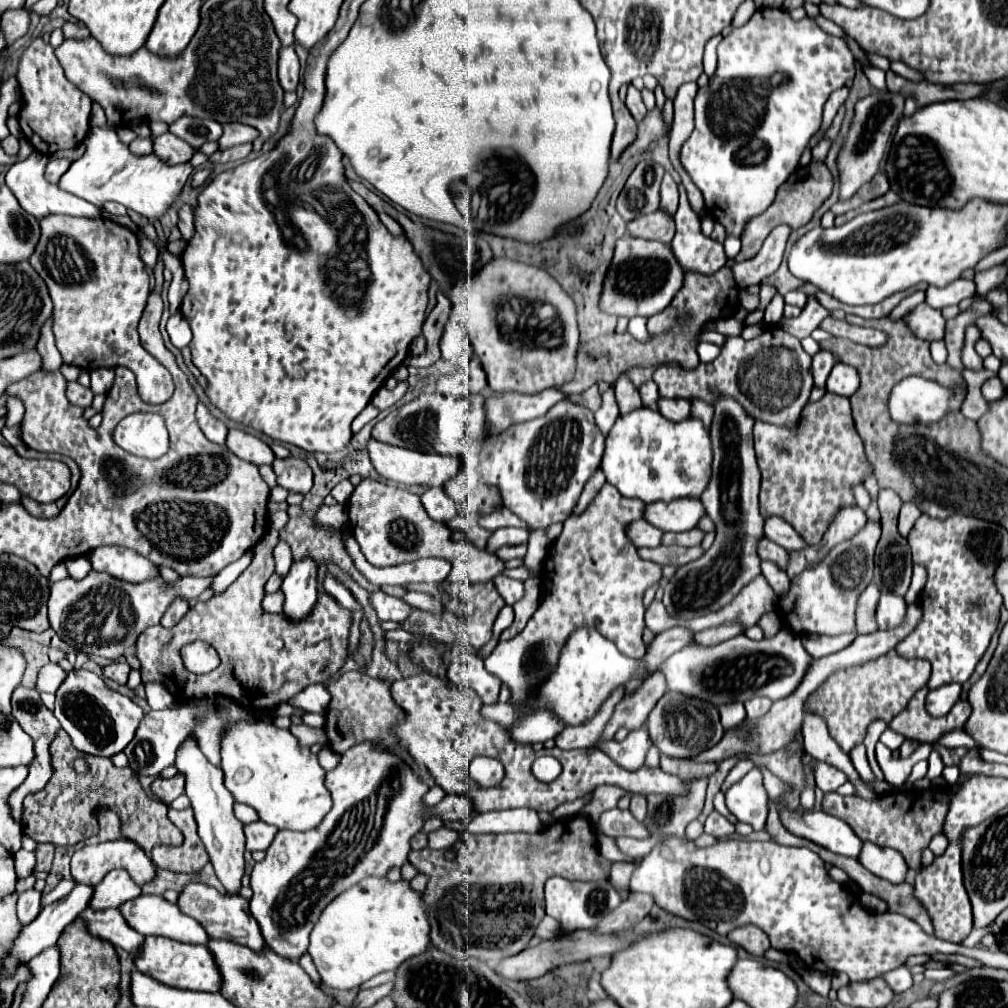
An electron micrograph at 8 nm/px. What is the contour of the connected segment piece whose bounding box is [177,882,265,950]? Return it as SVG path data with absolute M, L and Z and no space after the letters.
M191 882L183 888L177 900L179 910L183 910L187 916L197 920L203 930L209 934L209 938L223 938L231 942L239 942L251 950L263 950L265 942L259 932L259 926L255 918L249 912L249 902L239 894L219 894L213 886L203 882Z

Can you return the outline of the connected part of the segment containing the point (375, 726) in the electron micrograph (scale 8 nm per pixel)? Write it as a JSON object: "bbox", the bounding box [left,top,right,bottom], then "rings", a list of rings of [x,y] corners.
{"bbox":[325,670,403,754],"rings":[[[359,670],[345,672],[327,684],[331,700],[325,712],[325,732],[327,732],[329,748],[333,752],[343,754],[347,752],[347,748],[361,744],[361,740],[371,740],[377,746],[383,744],[383,748],[393,746],[389,744],[393,742],[391,730],[393,724],[403,716],[403,712],[399,712],[399,706],[395,706],[389,686],[391,686],[389,682],[375,680]]]}

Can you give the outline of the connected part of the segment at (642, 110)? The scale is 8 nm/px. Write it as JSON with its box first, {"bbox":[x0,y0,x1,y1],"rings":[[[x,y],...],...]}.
{"bbox":[625,86,647,122],"rings":[[[629,86],[629,90],[627,90],[627,100],[625,100],[625,104],[627,104],[631,116],[633,116],[637,122],[643,120],[643,116],[647,114],[647,108],[645,108],[645,104],[643,104],[643,100],[641,100],[641,92],[639,92],[637,88],[633,88],[633,86]]]}

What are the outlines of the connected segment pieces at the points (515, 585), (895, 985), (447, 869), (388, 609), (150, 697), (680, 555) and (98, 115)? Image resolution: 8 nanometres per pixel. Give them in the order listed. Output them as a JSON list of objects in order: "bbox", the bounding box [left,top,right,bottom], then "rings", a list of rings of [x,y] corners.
[{"bbox":[493,574,525,606],"rings":[[[503,574],[495,576],[493,584],[495,584],[497,592],[501,594],[501,598],[505,600],[505,604],[509,604],[509,606],[513,606],[513,604],[523,596],[523,592],[525,592],[525,590],[523,590],[523,582],[513,580],[513,578],[507,578],[507,576],[503,576]]]},{"bbox":[883,966,913,994],"rings":[[[899,966],[895,972],[887,972],[885,976],[883,976],[883,980],[893,988],[893,992],[895,994],[901,994],[901,992],[905,992],[905,990],[909,990],[911,986],[913,986],[913,978],[911,978],[911,972],[909,972],[909,968],[907,966]]]},{"bbox":[407,816,605,962],"rings":[[[569,816],[535,836],[475,836],[465,832],[447,850],[411,850],[407,858],[421,874],[429,876],[423,900],[427,904],[433,946],[447,954],[453,954],[453,946],[457,946],[471,958],[497,962],[519,954],[535,936],[535,928],[545,916],[545,880],[551,876],[569,880],[605,878],[597,856],[599,850],[591,822],[585,816]]]},{"bbox":[371,590,411,622],"rings":[[[381,590],[371,592],[371,606],[373,606],[373,610],[377,612],[379,620],[403,622],[403,620],[409,616],[409,612],[411,612],[411,606],[405,604],[401,598],[387,596],[387,594],[383,594]]]},{"bbox":[145,682,177,710],"rings":[[[147,682],[145,692],[147,692],[147,702],[151,710],[165,710],[165,708],[177,706],[175,696],[171,696],[171,692],[167,692],[159,682]]]},{"bbox":[637,546,703,566],"rings":[[[659,546],[659,548],[639,548],[637,550],[641,558],[657,562],[657,564],[671,564],[671,566],[683,566],[691,560],[697,560],[703,554],[701,546]]]},{"bbox":[90,101,107,127],"rings":[[[93,101],[90,115],[90,126],[103,127],[107,124],[106,122],[107,118],[103,108],[101,108],[98,102]]]}]

